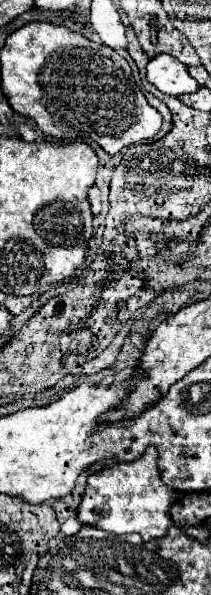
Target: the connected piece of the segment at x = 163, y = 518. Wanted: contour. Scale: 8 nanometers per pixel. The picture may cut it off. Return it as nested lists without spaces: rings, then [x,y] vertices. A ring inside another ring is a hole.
[[[148,447],[136,461],[124,461],[88,475],[88,485],[78,505],[78,521],[116,535],[140,533],[144,541],[164,537],[166,529],[172,525],[168,511],[176,503],[176,497],[170,487],[164,487],[156,463],[158,453]]]

